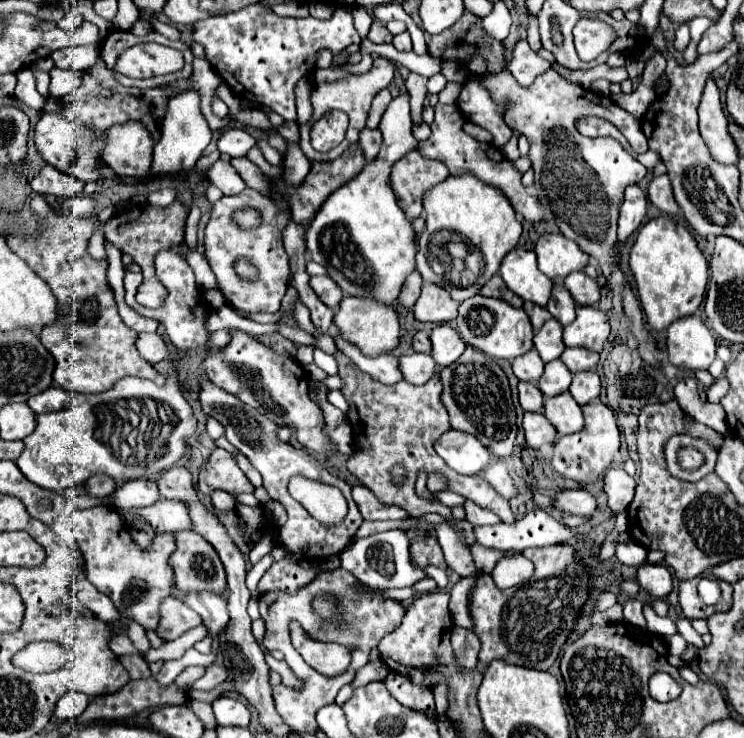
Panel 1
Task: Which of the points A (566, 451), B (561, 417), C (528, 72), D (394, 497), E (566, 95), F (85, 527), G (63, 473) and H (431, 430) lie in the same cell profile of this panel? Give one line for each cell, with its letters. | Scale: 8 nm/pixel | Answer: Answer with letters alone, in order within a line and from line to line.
A
B
C
D H
E
F
G

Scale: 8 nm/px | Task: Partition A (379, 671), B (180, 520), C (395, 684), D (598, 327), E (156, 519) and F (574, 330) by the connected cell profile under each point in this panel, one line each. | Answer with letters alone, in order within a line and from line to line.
A
B E
C
D F

